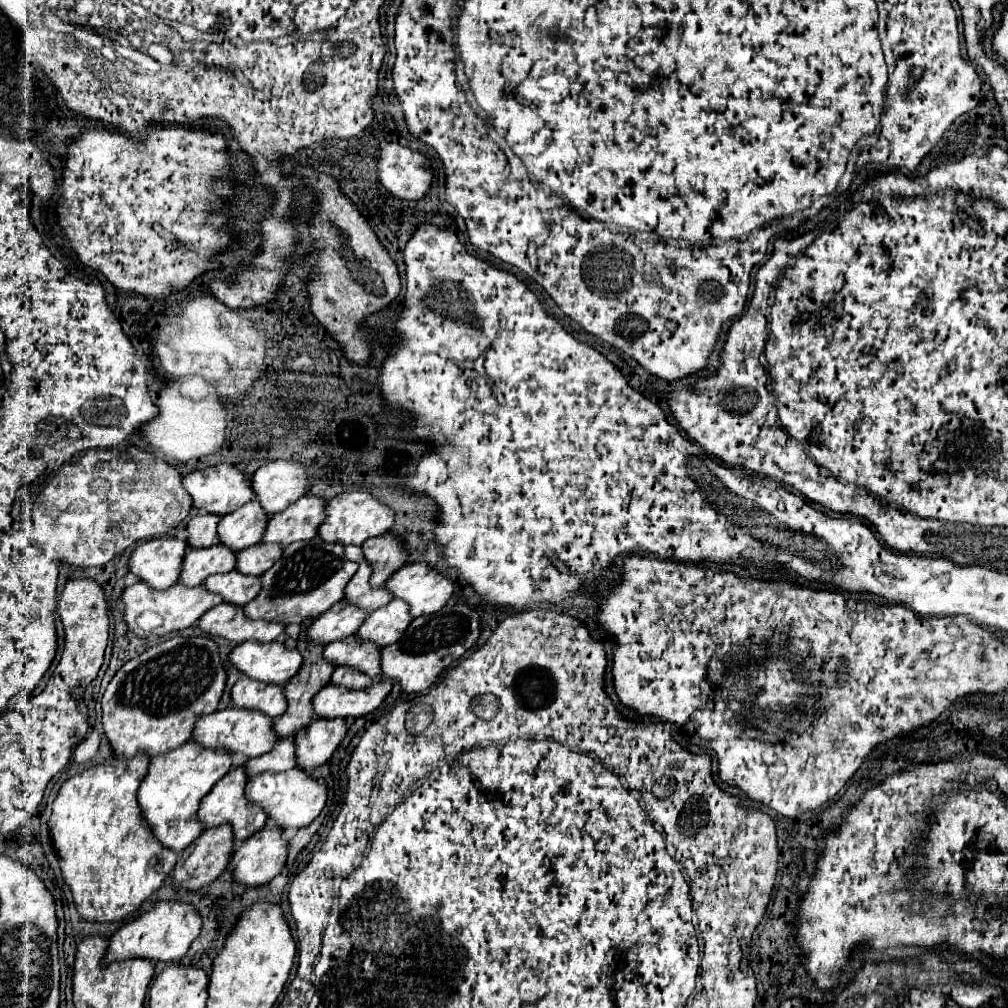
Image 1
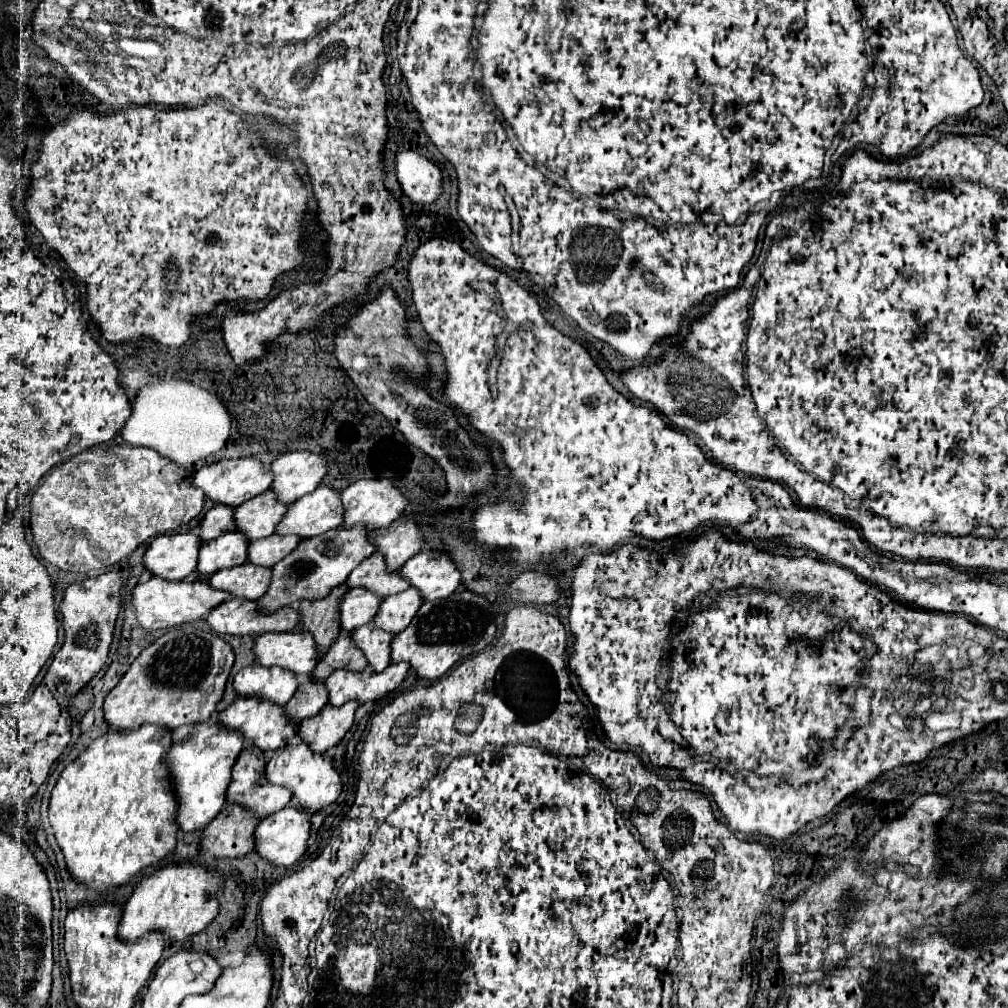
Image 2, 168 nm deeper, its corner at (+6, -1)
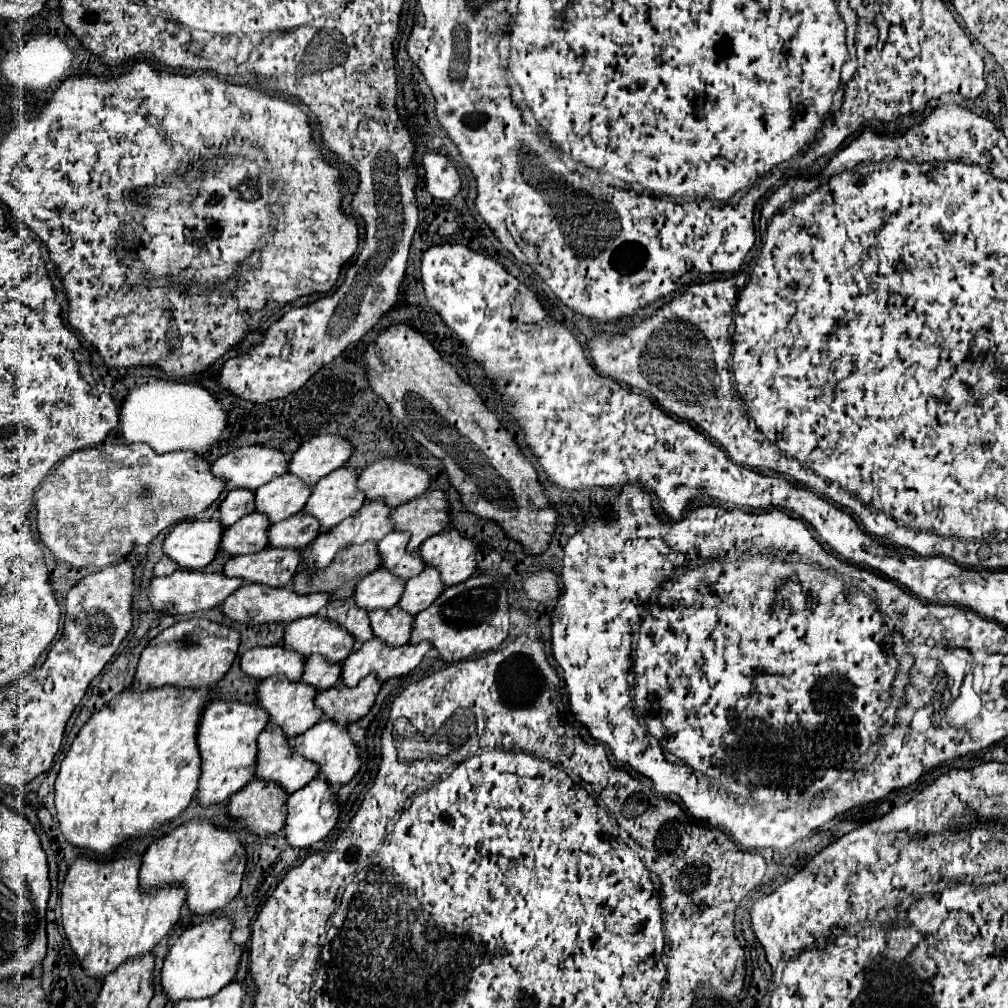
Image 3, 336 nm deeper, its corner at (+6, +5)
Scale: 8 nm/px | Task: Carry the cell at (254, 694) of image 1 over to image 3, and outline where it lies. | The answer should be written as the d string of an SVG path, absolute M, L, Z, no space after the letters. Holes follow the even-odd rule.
M266 646L266 648L252 648L244 652L240 660L240 668L244 674L264 680L276 674L284 674L288 680L298 682L304 670L302 656L294 656L292 652L286 652L284 648Z

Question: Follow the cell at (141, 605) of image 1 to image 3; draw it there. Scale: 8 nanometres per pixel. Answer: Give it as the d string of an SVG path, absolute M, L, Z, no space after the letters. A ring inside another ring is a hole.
M176 570L170 576L154 576L148 588L148 600L156 612L164 614L190 614L198 610L216 608L226 596L230 596L234 590L238 590L244 584L244 580L226 578L220 572L196 572L196 570Z

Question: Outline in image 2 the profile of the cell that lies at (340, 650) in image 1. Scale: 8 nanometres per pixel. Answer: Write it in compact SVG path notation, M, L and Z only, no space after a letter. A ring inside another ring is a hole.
M370 622L366 626L356 628L352 632L352 638L356 646L366 654L368 664L372 664L376 672L382 672L390 664L390 642L394 640L394 634L384 632Z

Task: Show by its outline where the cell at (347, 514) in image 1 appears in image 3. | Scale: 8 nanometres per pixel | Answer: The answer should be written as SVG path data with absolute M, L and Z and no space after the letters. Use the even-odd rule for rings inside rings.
M378 460L378 462L370 464L368 468L364 468L360 472L356 486L358 486L360 492L364 492L366 502L382 500L388 508L396 508L396 506L400 506L400 504L404 504L404 502L408 502L408 500L412 500L416 496L422 496L430 486L430 476L422 468L418 468L418 466L410 464L410 462Z

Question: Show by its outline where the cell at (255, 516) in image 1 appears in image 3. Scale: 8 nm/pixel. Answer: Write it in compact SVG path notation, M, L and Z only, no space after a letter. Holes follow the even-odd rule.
M282 474L256 490L256 512L266 514L270 524L300 512L310 496L310 486L296 476Z

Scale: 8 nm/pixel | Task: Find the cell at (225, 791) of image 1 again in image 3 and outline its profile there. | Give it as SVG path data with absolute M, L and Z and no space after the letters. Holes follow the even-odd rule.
M268 728L258 736L254 778L276 782L286 794L292 794L314 780L316 772L314 764L290 752L290 742L276 728Z

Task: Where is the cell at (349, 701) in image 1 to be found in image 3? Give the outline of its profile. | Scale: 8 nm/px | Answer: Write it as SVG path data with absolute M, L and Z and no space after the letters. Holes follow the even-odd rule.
M372 638L342 662L340 680L348 688L354 688L368 674L376 674L380 682L406 676L422 662L424 654L430 648L432 648L430 642L422 642L414 646L404 644L402 648L386 648L382 640Z

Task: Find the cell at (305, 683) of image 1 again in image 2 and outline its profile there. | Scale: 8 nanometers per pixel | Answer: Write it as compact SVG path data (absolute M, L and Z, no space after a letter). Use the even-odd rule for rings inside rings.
M342 584L338 590L332 590L326 598L320 598L314 602L300 602L302 628L312 632L320 656L328 652L330 644L336 640L340 632L338 602L342 600L342 594L346 594L346 590L350 590L350 586Z

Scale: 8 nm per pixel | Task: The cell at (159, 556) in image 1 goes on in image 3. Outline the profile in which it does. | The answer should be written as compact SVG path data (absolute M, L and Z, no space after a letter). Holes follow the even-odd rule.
M184 520L176 524L168 536L164 538L162 550L168 558L172 558L184 570L200 570L212 562L218 552L218 536L222 534L222 526L218 520Z

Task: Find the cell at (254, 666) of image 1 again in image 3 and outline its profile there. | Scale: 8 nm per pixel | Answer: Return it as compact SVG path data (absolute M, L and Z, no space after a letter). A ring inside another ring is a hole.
M308 616L308 618L294 620L294 622L286 624L280 646L290 650L290 652L300 654L302 658L310 658L312 654L320 654L330 662L342 662L350 654L350 650L354 646L354 638L344 628L336 628L336 626L338 624L334 624L334 622L330 622L328 618L322 618L322 616Z

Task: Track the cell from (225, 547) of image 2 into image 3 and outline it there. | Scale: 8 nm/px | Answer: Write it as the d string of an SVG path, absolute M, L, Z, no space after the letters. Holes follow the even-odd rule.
M252 512L240 518L234 526L224 528L218 552L240 556L240 554L254 554L266 548L266 516L260 512Z

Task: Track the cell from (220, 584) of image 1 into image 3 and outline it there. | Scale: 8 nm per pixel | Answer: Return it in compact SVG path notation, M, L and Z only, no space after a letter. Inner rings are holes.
M264 548L246 556L232 556L224 566L224 576L242 578L270 588L286 586L298 566L298 550Z

